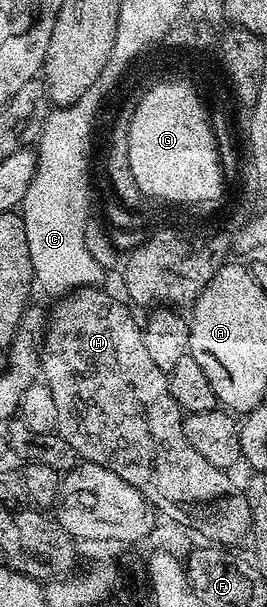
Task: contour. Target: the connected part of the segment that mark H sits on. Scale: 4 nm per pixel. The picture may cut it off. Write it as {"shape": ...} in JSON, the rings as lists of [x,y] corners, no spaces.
{"shape":[[[85,287],[81,291],[62,296],[56,302],[59,304],[53,309],[50,308],[49,311],[47,331],[43,335],[41,348],[41,379],[47,384],[49,393],[53,393],[53,402],[57,404],[57,433],[65,441],[69,441],[69,445],[73,445],[73,449],[77,449],[80,460],[105,465],[105,469],[117,473],[117,477],[121,477],[121,481],[129,481],[129,485],[133,485],[133,489],[140,491],[155,506],[156,512],[162,518],[164,515],[165,518],[172,519],[175,523],[188,523],[193,530],[200,531],[207,538],[205,540],[216,539],[214,542],[219,545],[241,542],[243,538],[248,538],[251,529],[251,510],[247,504],[246,494],[241,490],[240,484],[238,487],[227,476],[230,474],[224,468],[209,465],[209,461],[205,461],[205,457],[201,457],[201,453],[197,453],[197,449],[193,449],[193,445],[189,445],[189,437],[185,437],[183,428],[184,412],[180,411],[177,401],[173,401],[173,393],[169,393],[168,372],[157,369],[157,364],[149,357],[149,349],[145,349],[140,320],[135,320],[133,313],[135,311],[123,299],[124,304],[103,290],[99,287]]]}

